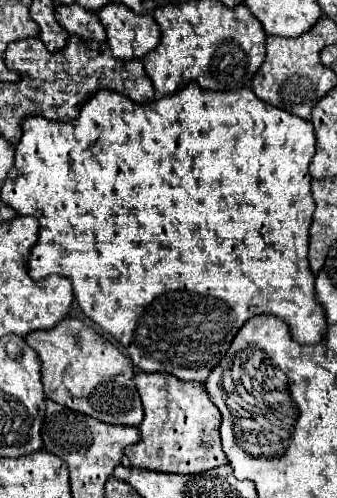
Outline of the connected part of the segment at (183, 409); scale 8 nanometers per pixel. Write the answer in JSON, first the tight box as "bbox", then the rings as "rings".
{"bbox":[125,372,227,474],"rings":[[[139,372],[135,384],[143,402],[145,418],[139,424],[141,440],[125,450],[131,466],[167,474],[201,474],[227,464],[219,442],[219,408],[209,400],[205,384],[183,382],[171,374]]]}

